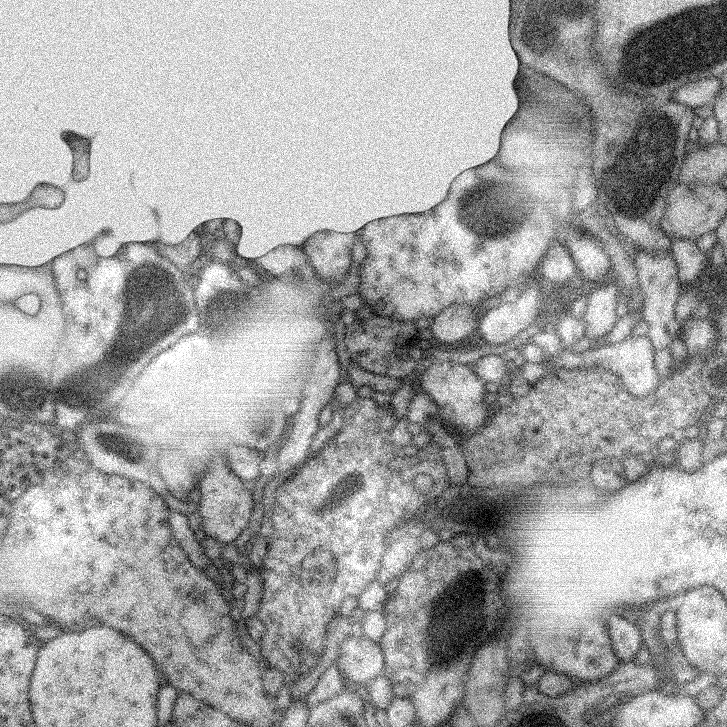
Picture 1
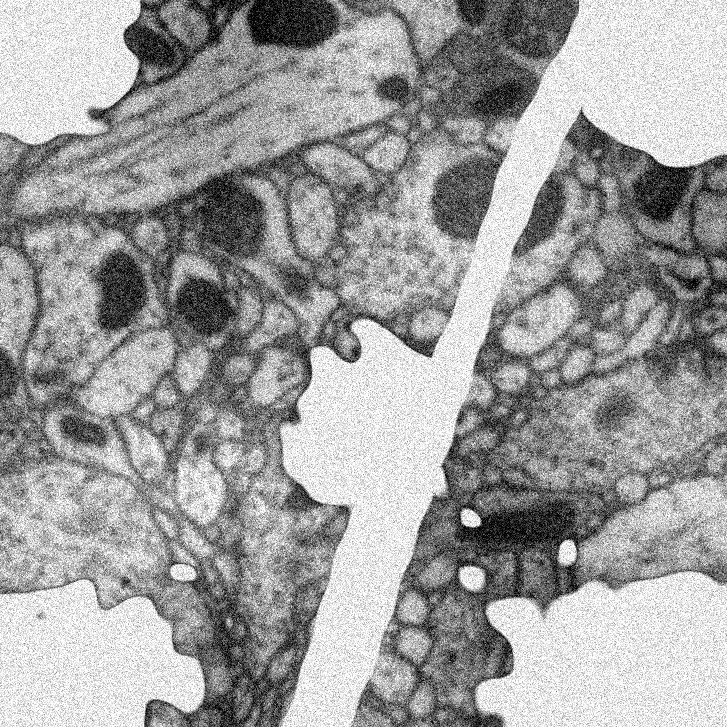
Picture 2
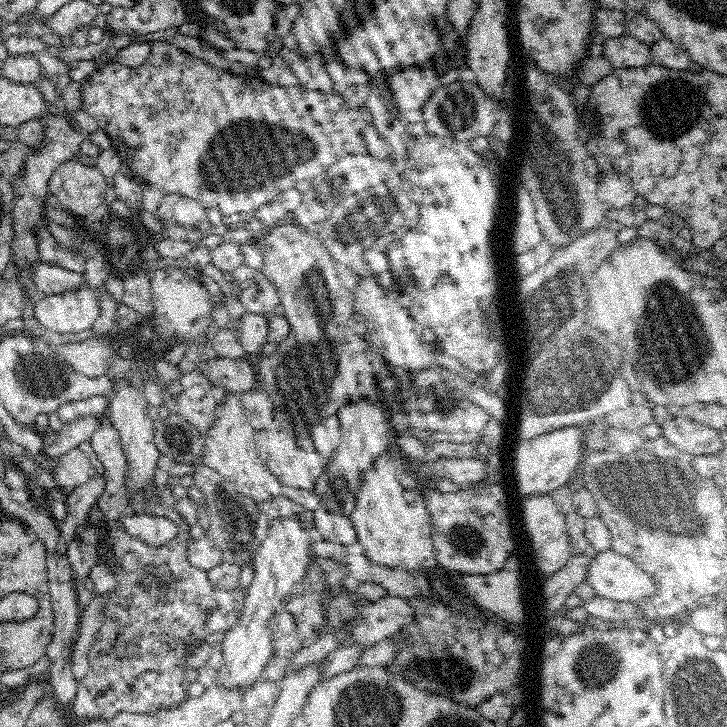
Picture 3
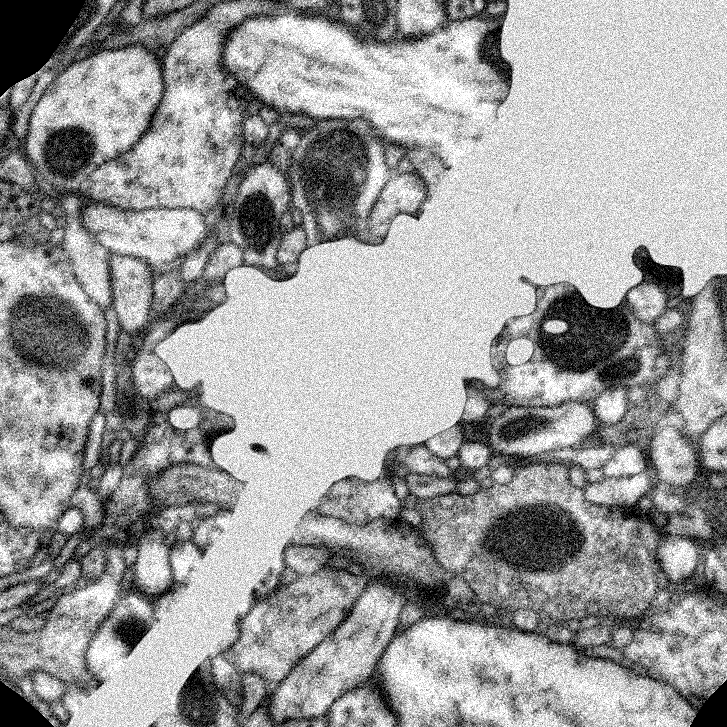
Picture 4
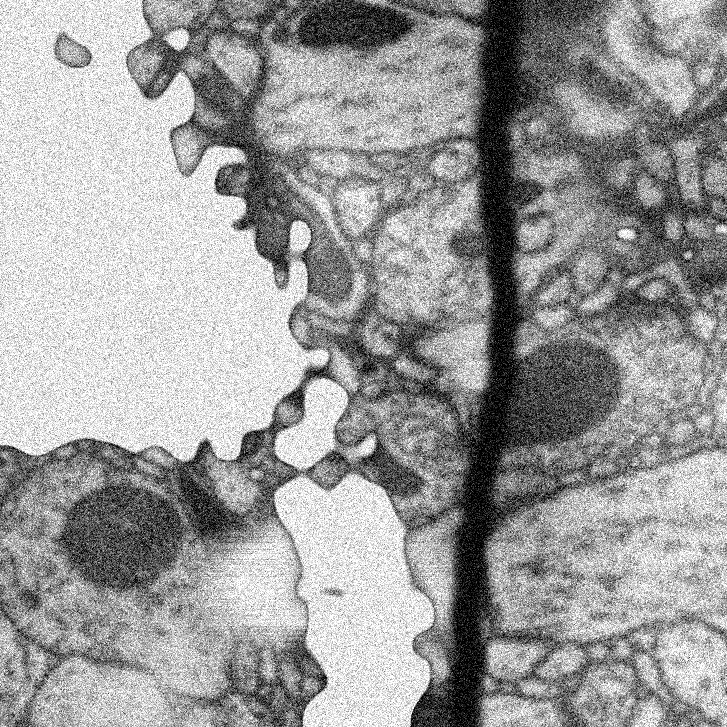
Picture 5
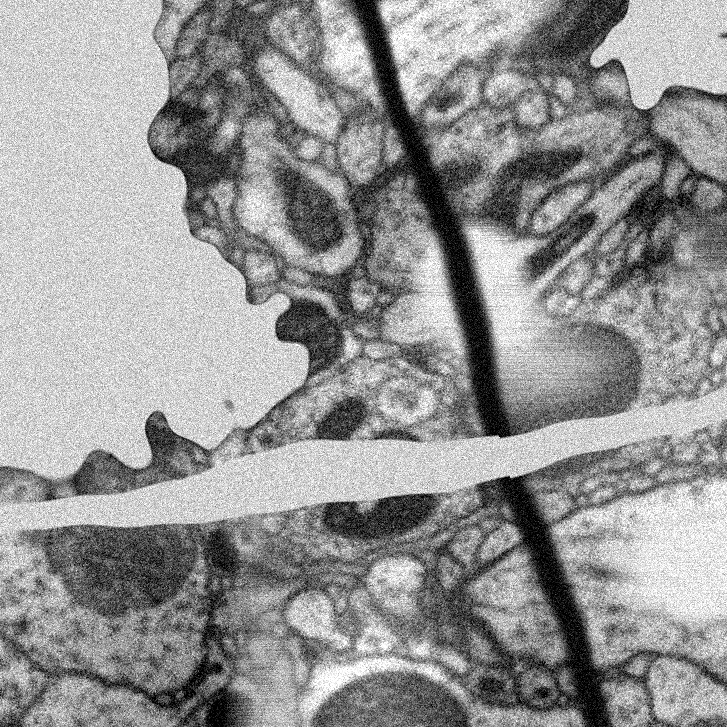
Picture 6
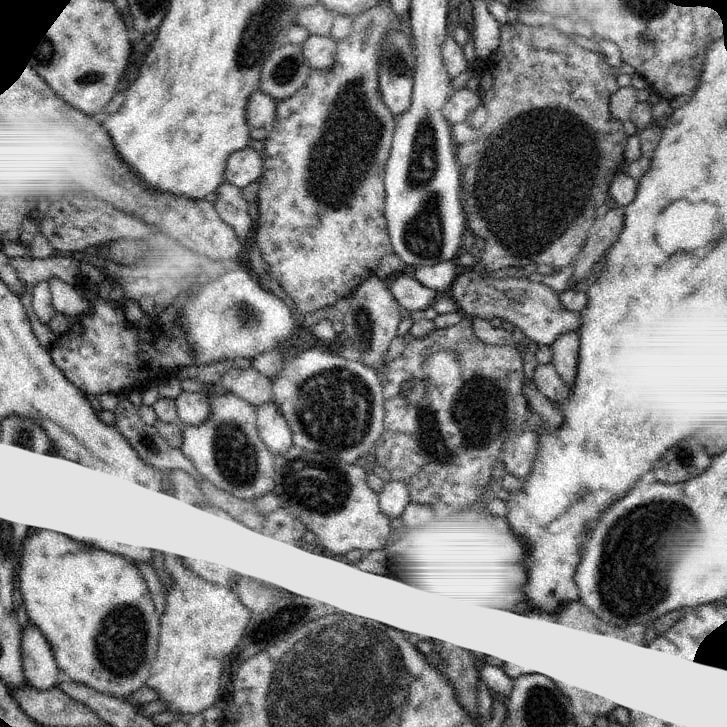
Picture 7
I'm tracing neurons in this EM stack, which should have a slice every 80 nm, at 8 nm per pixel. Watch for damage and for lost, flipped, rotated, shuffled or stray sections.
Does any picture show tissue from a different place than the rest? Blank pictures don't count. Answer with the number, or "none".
3

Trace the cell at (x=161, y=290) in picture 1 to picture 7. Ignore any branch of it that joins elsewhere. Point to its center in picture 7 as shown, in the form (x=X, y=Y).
(x=24, y=380)

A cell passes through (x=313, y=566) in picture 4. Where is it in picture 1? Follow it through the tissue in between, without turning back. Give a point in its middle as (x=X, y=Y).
(x=398, y=557)

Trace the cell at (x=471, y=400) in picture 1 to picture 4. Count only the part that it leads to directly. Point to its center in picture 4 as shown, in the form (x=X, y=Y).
(x=443, y=438)

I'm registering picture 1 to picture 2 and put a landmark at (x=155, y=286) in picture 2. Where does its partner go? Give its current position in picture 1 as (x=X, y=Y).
(x=180, y=297)

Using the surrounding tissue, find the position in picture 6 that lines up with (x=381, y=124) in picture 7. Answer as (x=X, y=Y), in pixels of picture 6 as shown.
(x=513, y=224)

